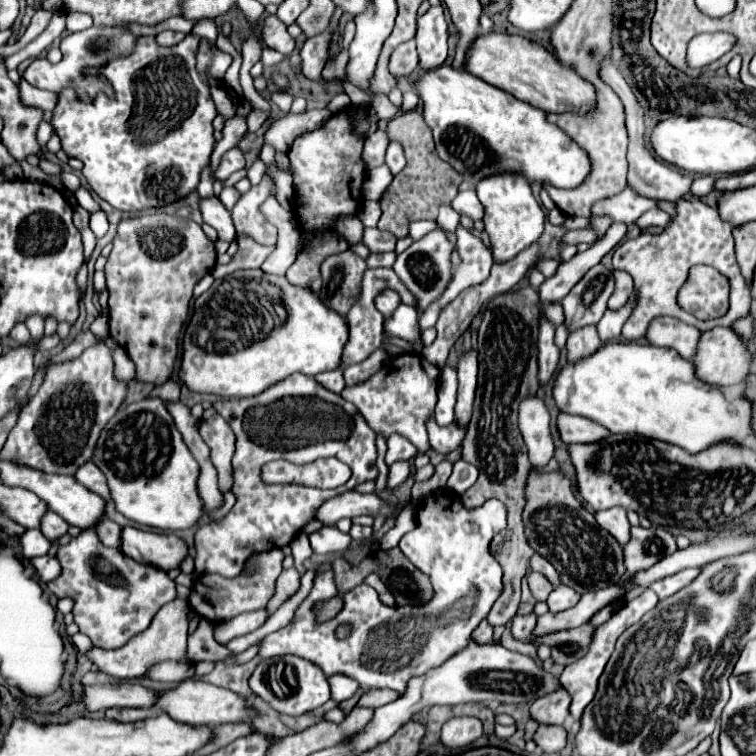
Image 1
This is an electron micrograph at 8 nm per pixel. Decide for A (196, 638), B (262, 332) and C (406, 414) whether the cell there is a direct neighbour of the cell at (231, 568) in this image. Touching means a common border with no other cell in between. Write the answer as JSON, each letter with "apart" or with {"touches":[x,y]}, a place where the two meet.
{"A":"apart","B":{"touches":[270,386]},"C":{"touches":[358,411]}}

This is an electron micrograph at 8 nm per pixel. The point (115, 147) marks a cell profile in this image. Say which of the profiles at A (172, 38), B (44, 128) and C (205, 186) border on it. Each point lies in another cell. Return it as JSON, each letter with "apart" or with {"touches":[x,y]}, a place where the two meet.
{"A":{"touches":[169,45]},"B":{"touches":[52,127]},"C":{"touches":[199,175]}}

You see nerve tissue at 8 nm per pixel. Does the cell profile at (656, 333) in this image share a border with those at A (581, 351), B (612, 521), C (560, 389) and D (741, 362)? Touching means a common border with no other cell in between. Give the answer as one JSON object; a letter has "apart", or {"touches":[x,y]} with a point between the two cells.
{"A":"apart","B":"apart","C":{"touches":[669,348]},"D":{"touches":[697,345]}}

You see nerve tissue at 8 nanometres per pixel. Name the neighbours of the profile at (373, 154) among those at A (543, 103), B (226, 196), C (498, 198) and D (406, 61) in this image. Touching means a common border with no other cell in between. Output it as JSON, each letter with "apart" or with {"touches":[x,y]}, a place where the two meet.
{"A":"apart","B":"apart","C":"apart","D":"apart"}

